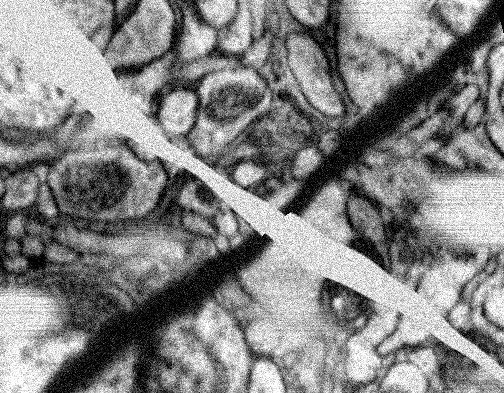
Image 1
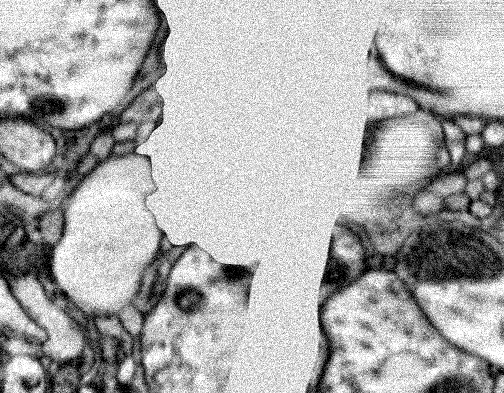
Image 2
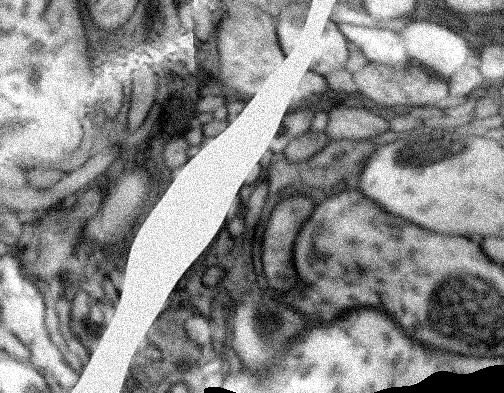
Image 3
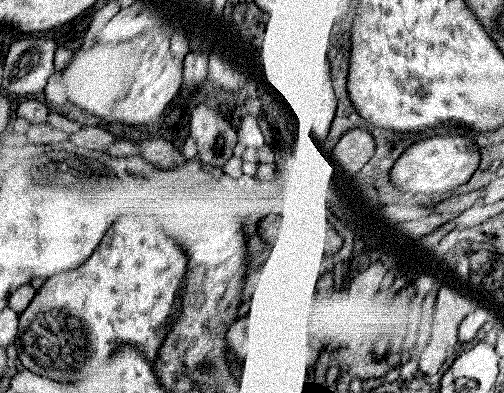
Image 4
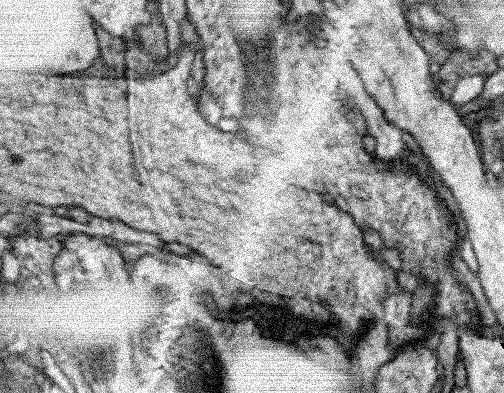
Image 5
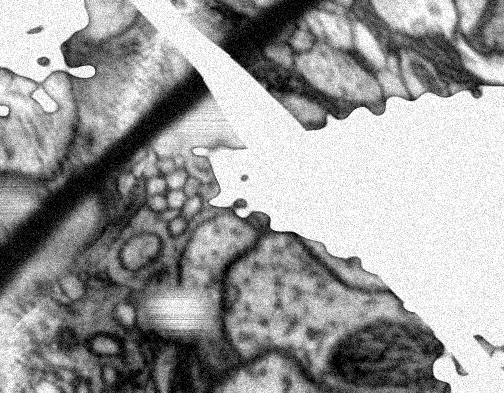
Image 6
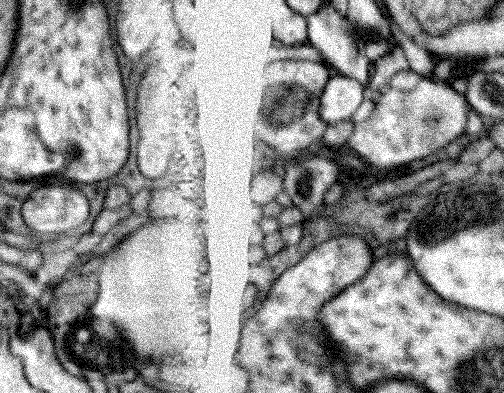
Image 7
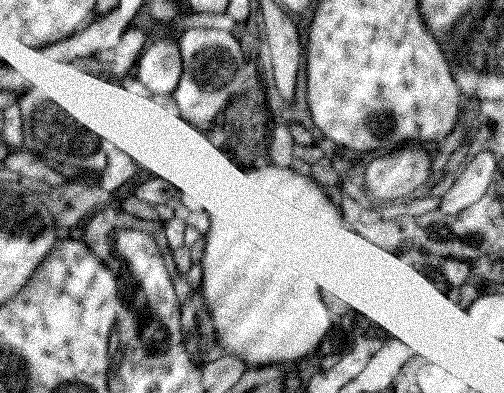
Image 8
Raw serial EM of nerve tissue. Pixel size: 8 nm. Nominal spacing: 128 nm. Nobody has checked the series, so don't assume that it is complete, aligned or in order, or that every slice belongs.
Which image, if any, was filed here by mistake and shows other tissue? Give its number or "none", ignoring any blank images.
5

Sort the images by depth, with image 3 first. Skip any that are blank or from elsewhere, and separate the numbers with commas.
3, 6, 4, 7, 1, 8, 2

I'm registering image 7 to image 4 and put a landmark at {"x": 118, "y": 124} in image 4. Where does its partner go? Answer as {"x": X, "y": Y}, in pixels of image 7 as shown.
{"x": 412, "y": 165}

